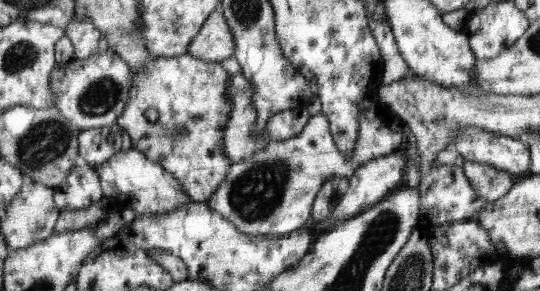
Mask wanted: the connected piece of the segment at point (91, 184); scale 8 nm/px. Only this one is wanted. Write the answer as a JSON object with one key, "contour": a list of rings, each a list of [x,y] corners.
{"contour":[[[78,161],[66,180],[55,187],[56,204],[60,210],[80,210],[89,208],[104,196],[98,173],[84,161]]]}

